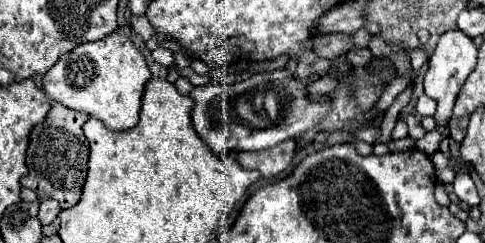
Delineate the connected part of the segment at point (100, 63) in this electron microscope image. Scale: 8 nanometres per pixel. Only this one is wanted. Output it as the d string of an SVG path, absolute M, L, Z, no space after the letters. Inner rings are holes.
M110 33L100 41L82 43L64 53L60 61L42 77L44 93L68 109L100 119L112 131L126 131L138 123L144 85L150 79L148 65L138 47L120 33Z

